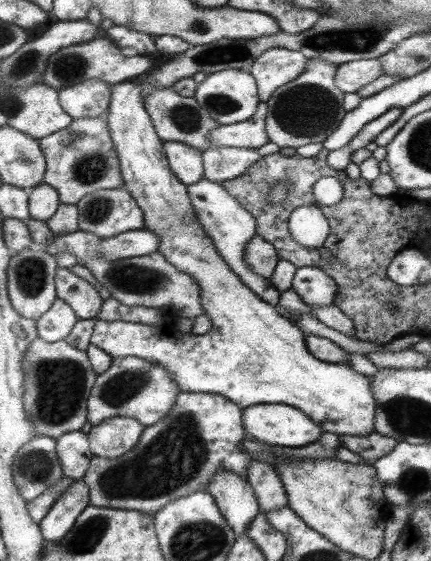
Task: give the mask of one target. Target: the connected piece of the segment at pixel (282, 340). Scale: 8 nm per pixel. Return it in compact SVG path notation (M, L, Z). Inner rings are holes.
M123 81L110 85L109 96L110 98L108 108L105 113L105 121L107 121L107 131L109 131L109 135L111 135L111 141L113 141L113 150L115 151L115 155L117 155L117 159L119 159L120 176L123 182L123 185L120 188L127 191L131 195L131 198L135 201L135 204L141 209L144 220L144 228L153 232L153 234L157 236L159 240L157 252L163 256L163 258L165 258L169 264L175 266L179 272L187 272L187 274L189 274L189 276L195 280L195 284L197 284L197 286L200 288L200 304L204 313L207 315L207 318L211 320L212 325L211 329L209 329L209 332L205 334L191 335L179 332L179 336L177 336L175 340L171 340L169 336L163 335L165 330L160 328L159 325L151 326L141 323L125 322L122 320L106 321L96 319L90 336L90 343L93 344L93 346L103 350L105 354L108 354L113 359L123 358L126 356L135 356L135 358L147 360L147 362L151 362L151 364L159 364L159 366L161 366L161 368L163 368L167 374L171 374L171 380L173 380L175 385L177 385L179 393L199 392L223 396L231 403L238 404L242 410L254 404L286 404L292 406L293 408L297 408L300 412L303 412L303 415L307 416L314 424L316 424L318 428L321 428L322 432L335 434L337 436L369 435L374 433L373 420L375 403L369 389L369 377L363 376L351 368L347 368L345 363L331 364L327 363L326 361L317 360L315 356L311 356L311 353L307 350L307 348L305 348L305 334L299 331L298 327L291 323L291 321L279 315L277 311L275 311L274 306L271 306L270 304L267 304L267 302L259 299L259 297L255 295L251 289L247 288L247 286L241 282L241 279L237 277L235 273L229 270L229 267L227 264L225 264L225 261L215 250L209 235L203 231L201 225L199 225L199 222L197 222L197 219L193 214L193 209L191 209L191 201L189 201L189 197L187 197L186 187L179 183L179 180L176 179L176 177L173 175L173 172L171 172L171 169L169 169L169 165L167 165L167 159L165 159L165 155L163 155L162 140L159 139L157 133L155 133L155 129L153 128L149 115L144 109L144 104L141 98L141 88L130 81Z

